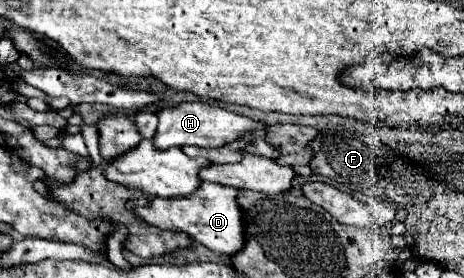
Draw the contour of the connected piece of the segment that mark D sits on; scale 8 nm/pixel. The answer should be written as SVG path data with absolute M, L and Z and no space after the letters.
M203 181L203 185L199 185L199 189L191 193L191 197L171 197L171 201L153 197L145 207L137 207L137 217L161 229L187 233L193 241L209 247L211 251L231 257L243 247L243 221L241 209L235 203L235 191L237 189Z

